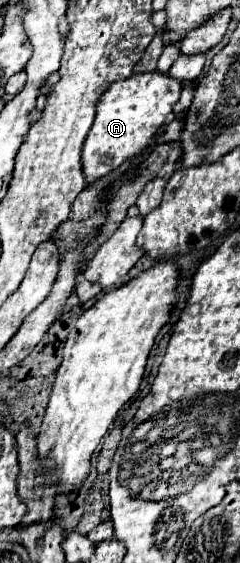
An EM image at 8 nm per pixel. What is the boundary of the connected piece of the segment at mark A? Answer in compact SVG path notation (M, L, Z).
M159 71L137 73L129 79L115 81L115 85L111 85L111 89L107 89L103 97L99 97L95 123L83 143L81 167L85 181L93 183L127 159L139 155L149 145L159 127L165 125L165 121L171 117L173 105L179 101L181 89L181 81Z

